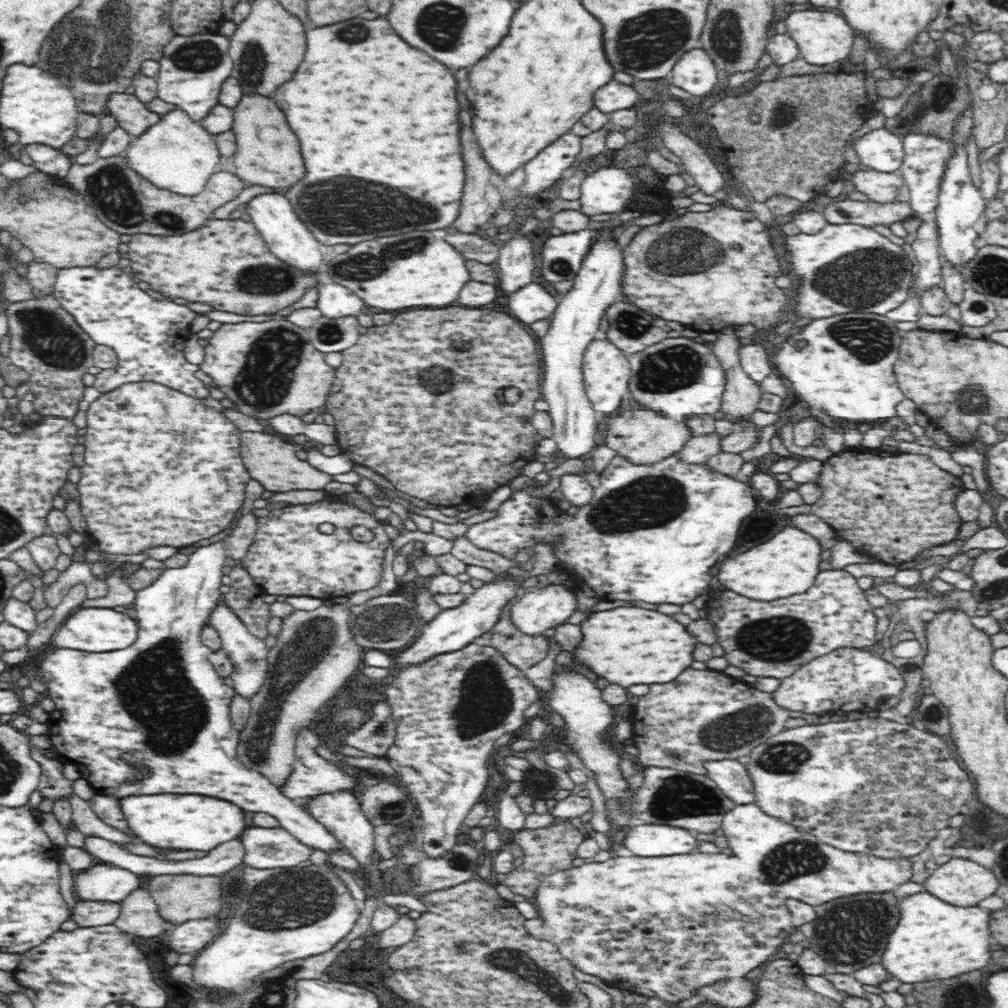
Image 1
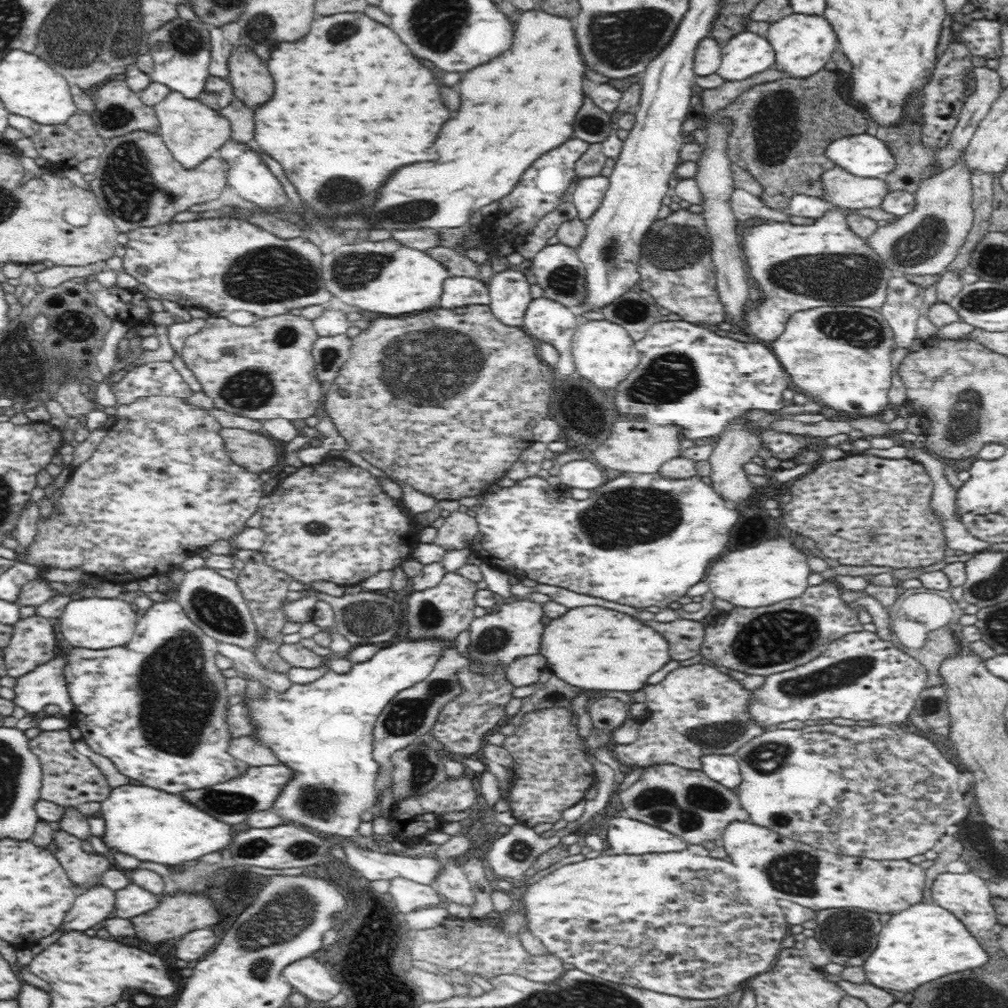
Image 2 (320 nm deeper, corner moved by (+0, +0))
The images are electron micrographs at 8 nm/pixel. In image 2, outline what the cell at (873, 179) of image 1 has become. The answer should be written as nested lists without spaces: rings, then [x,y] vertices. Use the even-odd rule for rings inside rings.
[[[833,166],[822,172],[822,198],[841,209],[879,208],[888,194],[883,178],[854,176]]]

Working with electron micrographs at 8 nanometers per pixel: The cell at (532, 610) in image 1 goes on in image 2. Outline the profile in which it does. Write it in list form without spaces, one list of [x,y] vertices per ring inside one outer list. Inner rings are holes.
[[[525,597],[502,605],[496,612],[488,612],[484,616],[476,617],[469,626],[470,641],[467,656],[464,657],[468,658],[468,662],[502,665],[502,668],[506,669],[520,657],[538,654],[542,631],[545,630],[542,624],[544,614],[542,604]]]

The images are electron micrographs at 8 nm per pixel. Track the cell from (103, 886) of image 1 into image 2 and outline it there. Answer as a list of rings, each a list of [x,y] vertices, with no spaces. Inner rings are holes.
[[[102,884],[80,890],[58,930],[64,933],[84,932],[100,927],[114,910],[115,900],[115,892]]]

